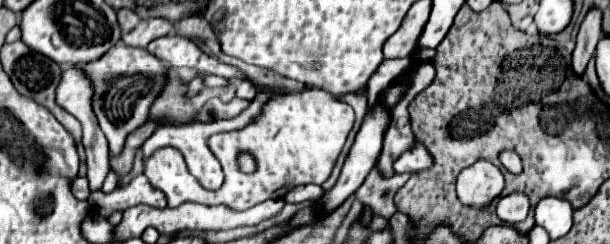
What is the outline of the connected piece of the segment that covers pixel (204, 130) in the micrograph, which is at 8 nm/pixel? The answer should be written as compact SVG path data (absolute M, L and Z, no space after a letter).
M256 85L256 101L254 101L254 107L248 107L244 113L240 113L238 117L234 119L228 119L228 121L212 121L212 123L176 123L176 125L162 125L158 131L154 131L152 139L148 139L144 145L142 145L142 153L144 153L144 159L150 157L156 149L164 147L164 145L172 145L172 147L178 147L184 157L186 157L186 163L188 163L188 169L190 173L200 181L202 187L206 189L218 189L222 185L222 168L219 161L214 157L213 153L207 146L207 140L214 133L220 133L220 131L236 131L240 127L246 127L248 123L252 123L254 119L260 117L260 111L264 109L264 103L268 103L268 99L276 97L276 95L284 95L284 91L280 89L268 89L268 87L260 87Z

